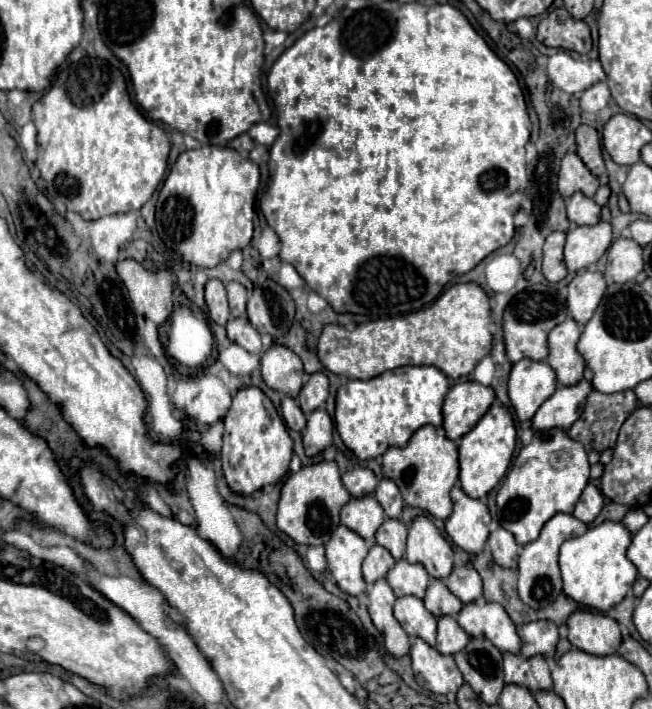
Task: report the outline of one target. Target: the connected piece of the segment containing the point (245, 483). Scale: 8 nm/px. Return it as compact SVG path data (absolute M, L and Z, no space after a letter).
M240 388L232 398L232 406L224 416L224 446L220 458L228 486L242 496L252 494L266 484L278 482L288 472L292 438L274 404L260 388Z

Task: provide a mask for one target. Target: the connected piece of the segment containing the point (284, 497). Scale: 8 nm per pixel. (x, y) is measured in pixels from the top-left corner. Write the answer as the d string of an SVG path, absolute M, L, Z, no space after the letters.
M322 460L302 466L298 472L290 472L280 490L276 524L296 544L318 546L326 544L334 528L338 526L338 512L350 500L348 490L342 486L338 464L334 460Z

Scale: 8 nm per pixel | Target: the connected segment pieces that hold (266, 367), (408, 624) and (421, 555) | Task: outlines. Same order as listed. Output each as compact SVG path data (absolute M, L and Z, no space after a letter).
M272 344L262 352L260 362L266 386L280 390L292 398L298 396L304 382L304 368L300 356L284 344Z
M402 596L394 604L394 616L410 636L420 636L430 646L436 644L436 616L424 608L416 596Z
M418 514L408 528L408 562L420 562L432 578L446 578L454 564L454 552L426 514Z

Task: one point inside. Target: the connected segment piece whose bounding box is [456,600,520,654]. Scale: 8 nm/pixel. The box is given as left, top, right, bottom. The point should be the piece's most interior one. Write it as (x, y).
(480, 618)

